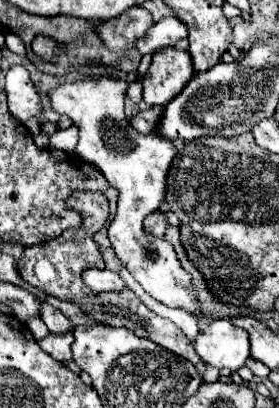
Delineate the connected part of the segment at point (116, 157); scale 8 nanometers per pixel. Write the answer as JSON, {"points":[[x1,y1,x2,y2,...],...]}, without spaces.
{"points":[[87,74,75,80,75,86,57,86,49,90,51,108,65,114,79,128,79,142,75,152,93,162,103,176,119,190,119,204,113,222,109,224,109,240,131,276,155,300,169,308,181,308,195,320,211,320,209,314,199,310,197,292,191,276,179,264,175,248,165,238,153,238,145,232,143,220,157,210,167,194,167,172,177,156,177,148,163,136,145,136,137,132,123,112,127,84,115,74]]}

